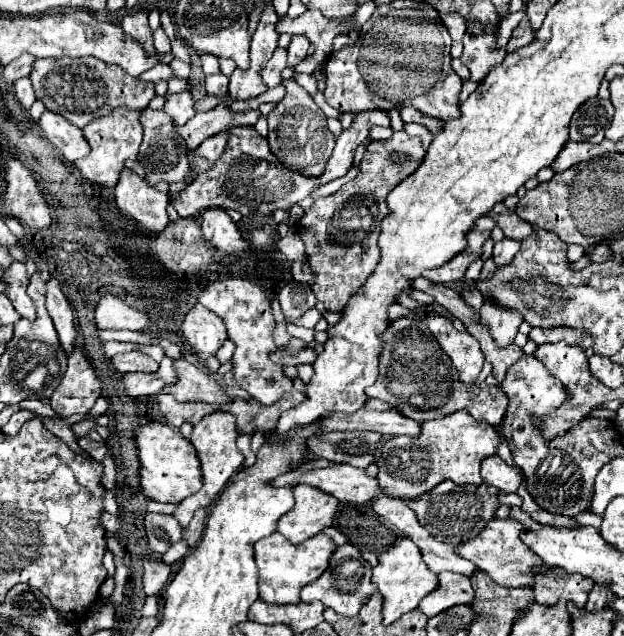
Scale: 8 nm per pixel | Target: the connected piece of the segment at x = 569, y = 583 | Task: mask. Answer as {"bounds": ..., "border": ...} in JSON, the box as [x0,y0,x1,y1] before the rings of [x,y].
{"bounds":[533,567,595,609],"border":[[[549,567],[547,573],[535,575],[535,585],[533,585],[535,601],[543,605],[555,605],[559,599],[567,599],[573,601],[579,609],[583,609],[595,581],[571,573],[569,579],[565,579],[563,573],[565,571],[561,567]]]}

